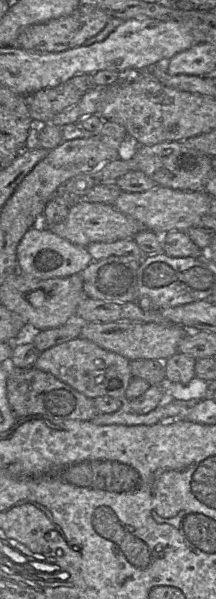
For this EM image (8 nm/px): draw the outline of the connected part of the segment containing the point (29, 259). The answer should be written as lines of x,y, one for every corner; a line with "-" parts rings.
40,225
24,234
17,247
17,257
20,273
35,279
65,278
80,274
93,261
86,247
72,244

